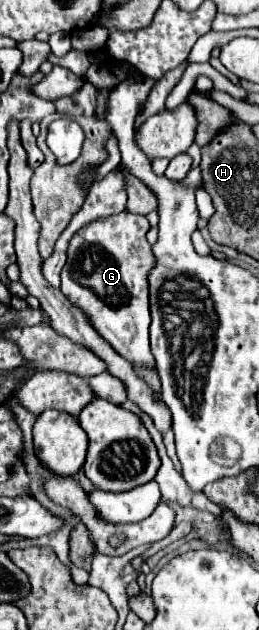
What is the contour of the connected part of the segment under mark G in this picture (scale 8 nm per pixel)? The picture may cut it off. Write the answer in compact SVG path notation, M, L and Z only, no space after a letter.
M123 211L119 215L111 215L109 219L101 219L101 223L89 223L85 231L79 231L73 237L73 243L69 243L69 259L67 265L61 271L61 291L63 295L81 307L85 315L89 315L93 327L97 333L111 343L111 347L125 357L129 363L145 363L151 367L155 363L151 349L149 349L149 273L157 265L157 259L153 259L151 245L147 241L149 221L143 215L133 215L129 211Z

